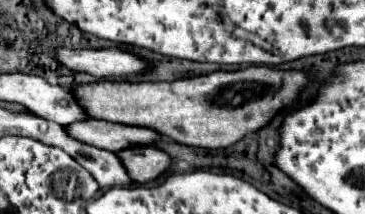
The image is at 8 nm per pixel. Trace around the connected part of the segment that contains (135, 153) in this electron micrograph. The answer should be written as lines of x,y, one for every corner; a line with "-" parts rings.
135,146
129,150
117,152
117,156
125,162
131,180
135,180
139,184
157,180
173,164
173,158
157,146
151,146
151,148
149,146

